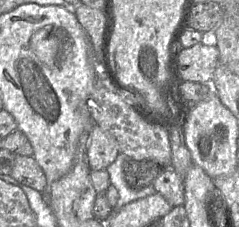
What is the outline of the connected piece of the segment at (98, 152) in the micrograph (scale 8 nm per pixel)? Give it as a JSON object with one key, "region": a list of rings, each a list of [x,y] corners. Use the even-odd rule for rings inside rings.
{"region":[[[93,125],[89,135],[86,159],[91,171],[106,169],[120,153],[116,139],[98,125]]]}

